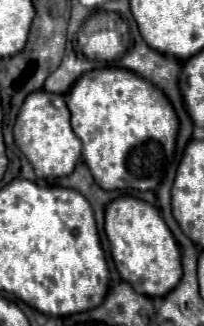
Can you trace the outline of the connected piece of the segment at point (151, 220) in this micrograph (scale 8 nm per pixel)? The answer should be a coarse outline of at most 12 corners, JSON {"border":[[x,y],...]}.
{"border":[[121,196],[105,232],[121,278],[165,296],[181,252],[159,210]]}

